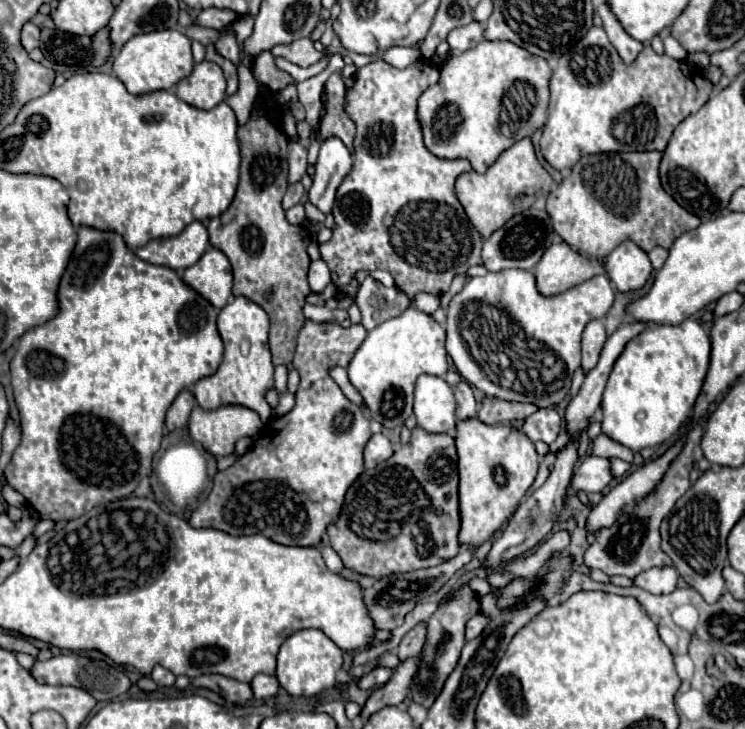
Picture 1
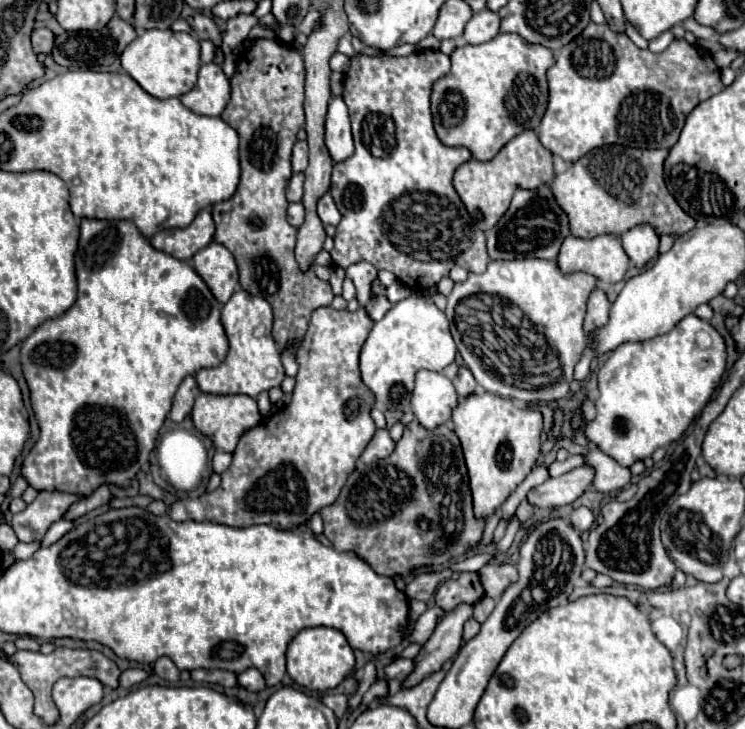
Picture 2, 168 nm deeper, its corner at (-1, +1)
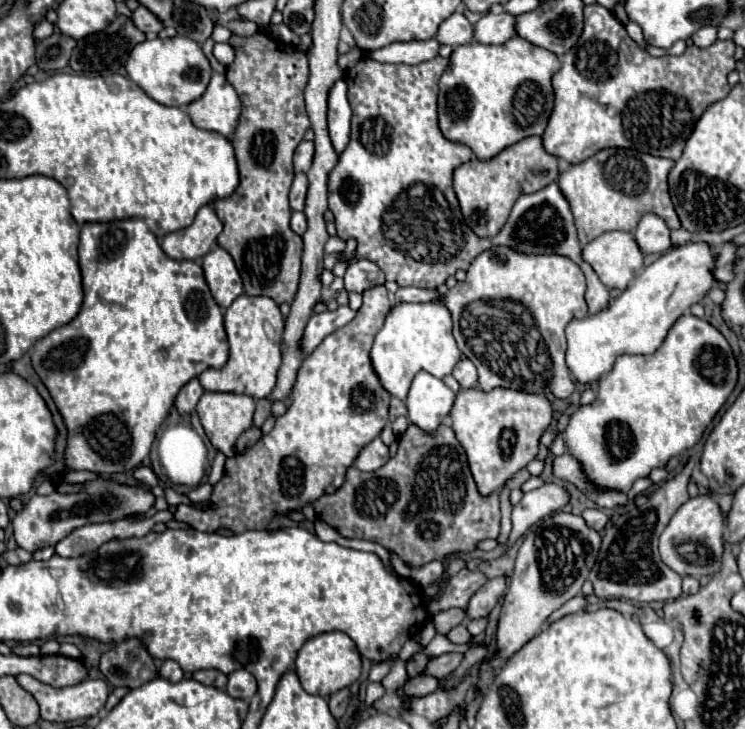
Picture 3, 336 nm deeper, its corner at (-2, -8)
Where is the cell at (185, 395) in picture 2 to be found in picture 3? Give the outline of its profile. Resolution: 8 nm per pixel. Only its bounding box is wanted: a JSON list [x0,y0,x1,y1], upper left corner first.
[176,377,204,415]

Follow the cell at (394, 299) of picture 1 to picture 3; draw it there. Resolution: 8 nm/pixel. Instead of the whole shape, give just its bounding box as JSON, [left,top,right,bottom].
[344,259,384,293]

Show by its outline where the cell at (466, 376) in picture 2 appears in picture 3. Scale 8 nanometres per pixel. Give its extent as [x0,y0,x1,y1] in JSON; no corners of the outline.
[452,359,478,389]

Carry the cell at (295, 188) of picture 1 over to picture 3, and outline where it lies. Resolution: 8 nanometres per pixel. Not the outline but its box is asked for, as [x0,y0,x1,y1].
[290,173,308,211]

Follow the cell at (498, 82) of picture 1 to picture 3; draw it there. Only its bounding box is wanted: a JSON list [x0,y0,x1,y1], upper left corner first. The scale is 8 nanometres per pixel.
[438,37,560,159]

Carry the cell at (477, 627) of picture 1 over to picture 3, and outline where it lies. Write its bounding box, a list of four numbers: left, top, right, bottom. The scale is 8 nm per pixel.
[446,625,472,643]

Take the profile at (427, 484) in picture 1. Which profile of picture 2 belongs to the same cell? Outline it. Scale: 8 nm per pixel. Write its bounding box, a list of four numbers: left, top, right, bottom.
[321,422,483,576]

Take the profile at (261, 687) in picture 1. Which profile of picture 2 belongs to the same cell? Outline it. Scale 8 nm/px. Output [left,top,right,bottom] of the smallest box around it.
[237,668,267,692]

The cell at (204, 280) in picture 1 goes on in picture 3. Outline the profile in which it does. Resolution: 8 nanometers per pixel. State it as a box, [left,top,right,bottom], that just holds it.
[202,247,244,309]

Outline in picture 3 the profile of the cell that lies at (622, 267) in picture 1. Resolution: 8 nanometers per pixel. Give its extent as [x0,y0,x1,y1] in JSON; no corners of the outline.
[634,213,670,255]

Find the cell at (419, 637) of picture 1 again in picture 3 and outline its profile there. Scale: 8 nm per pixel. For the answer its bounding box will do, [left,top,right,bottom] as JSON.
[432,609,468,635]

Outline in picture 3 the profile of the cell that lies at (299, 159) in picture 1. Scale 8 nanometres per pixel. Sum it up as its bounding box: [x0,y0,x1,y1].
[294,141,314,173]

